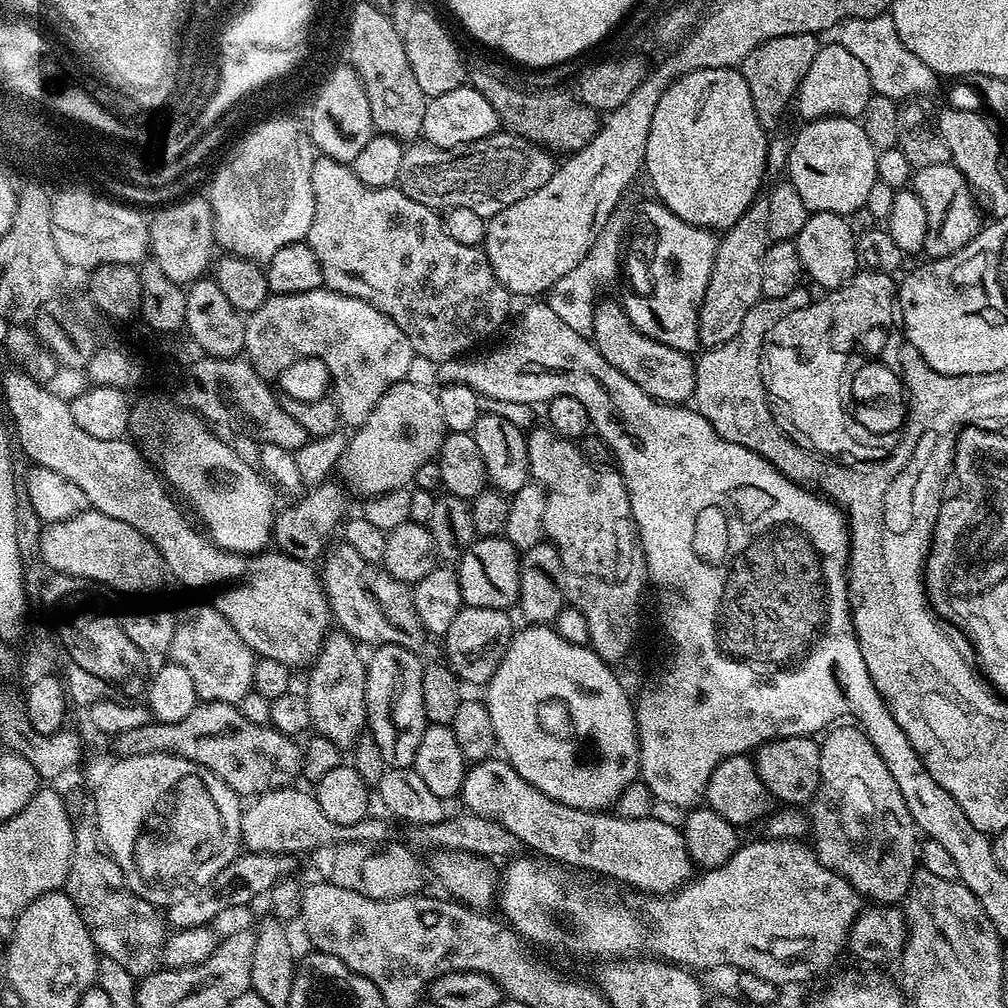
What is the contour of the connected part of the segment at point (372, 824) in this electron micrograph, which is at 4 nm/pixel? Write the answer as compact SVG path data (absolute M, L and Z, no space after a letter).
M296 786L278 788L255 797L241 813L240 835L243 847L249 852L299 855L326 845L342 845L346 842L359 844L383 843L389 839L388 824L384 820L365 818L345 828L341 823L330 821L317 805L315 795L296 789Z

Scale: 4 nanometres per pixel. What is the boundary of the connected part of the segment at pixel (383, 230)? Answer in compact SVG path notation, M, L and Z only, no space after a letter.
M317 156L314 170L310 174L310 182L314 186L314 222L310 222L306 242L310 246L310 250L314 250L314 258L318 258L318 266L322 266L324 287L343 296L362 298L366 302L370 302L370 306L382 310L382 314L389 316L394 322L394 326L398 326L398 330L402 330L402 334L406 334L413 353L417 357L425 356L428 360L436 360L435 362L463 357L467 348L472 348L479 340L494 335L507 322L508 311L511 310L514 300L508 289L502 286L502 282L498 282L488 261L488 255L484 253L483 247L462 246L462 242L454 242L454 238L450 238L450 234L446 234L441 213L437 209L422 206L422 202L414 202L414 198L406 198L406 194L398 186L391 188L366 186L366 182L362 182L362 178L358 178L358 174L354 174L354 170L349 165L338 162L329 156Z

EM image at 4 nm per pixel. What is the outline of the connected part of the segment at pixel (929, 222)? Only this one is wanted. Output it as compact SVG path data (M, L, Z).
M951 162L942 166L926 166L915 169L910 181L911 191L922 198L926 206L926 242L924 252L929 257L948 256L966 246L982 227L980 212L976 209L977 197L966 178Z

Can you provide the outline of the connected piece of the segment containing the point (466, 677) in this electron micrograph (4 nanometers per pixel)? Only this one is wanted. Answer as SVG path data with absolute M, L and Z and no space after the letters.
M484 606L463 607L450 622L450 630L442 638L446 663L465 685L480 684L487 686L494 670L498 670L498 662L506 654L509 642L514 635L512 620L503 608L486 609Z

